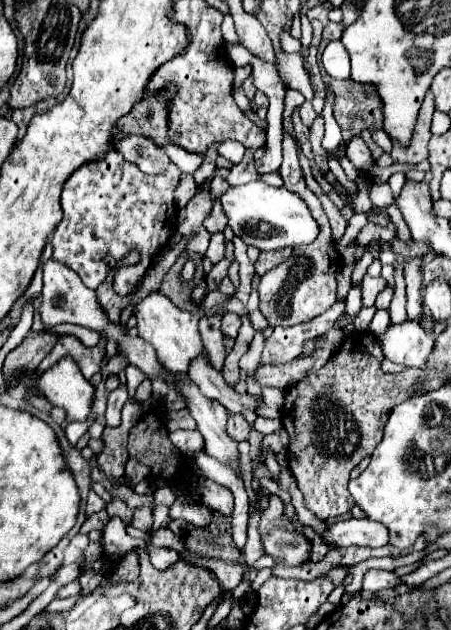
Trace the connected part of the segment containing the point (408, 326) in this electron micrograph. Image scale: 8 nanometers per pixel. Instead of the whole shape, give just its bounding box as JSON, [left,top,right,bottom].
[377,319,435,367]

